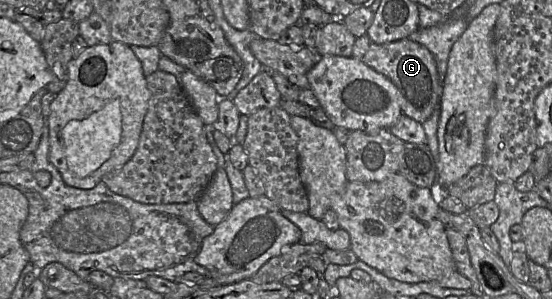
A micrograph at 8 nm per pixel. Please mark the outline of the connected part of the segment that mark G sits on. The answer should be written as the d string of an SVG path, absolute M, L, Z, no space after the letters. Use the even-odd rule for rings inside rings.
M366 34L356 38L352 57L387 77L397 87L402 113L408 117L422 124L437 108L440 109L443 85L439 79L435 58L425 46L410 38L376 44Z

